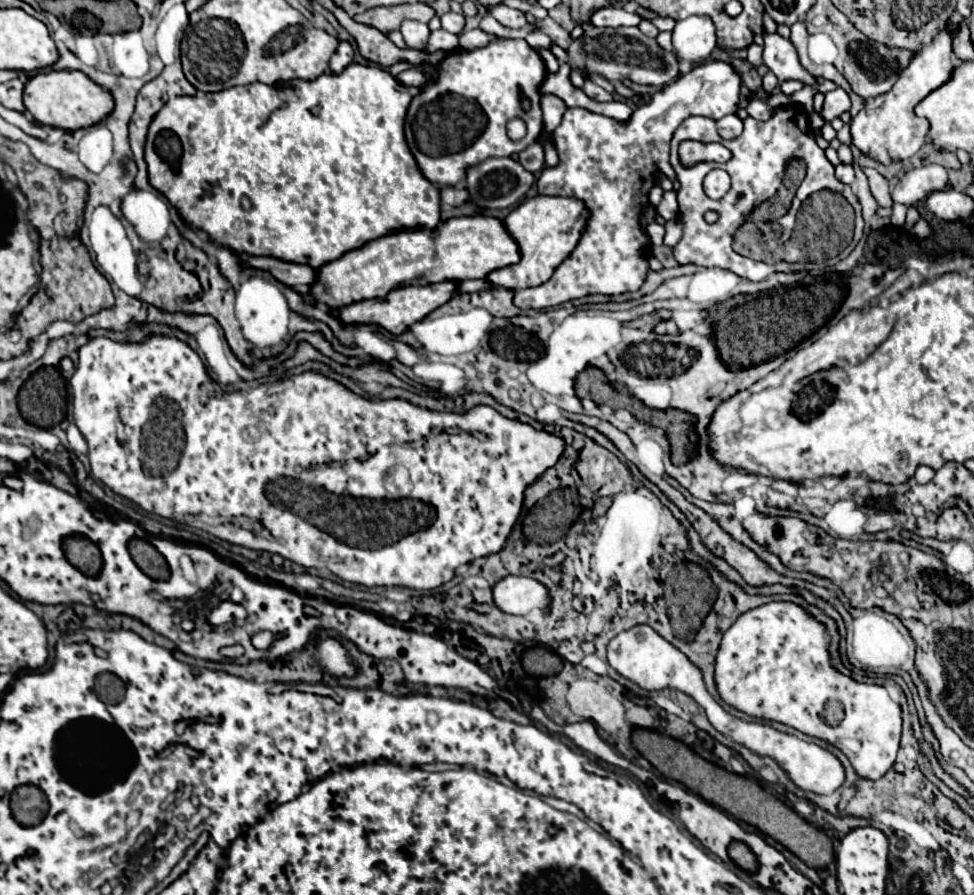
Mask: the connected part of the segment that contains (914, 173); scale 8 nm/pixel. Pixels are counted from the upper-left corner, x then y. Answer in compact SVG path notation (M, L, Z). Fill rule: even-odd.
M928 165L920 169L910 169L892 189L894 203L916 205L934 191L942 191L948 185L948 169L940 165Z

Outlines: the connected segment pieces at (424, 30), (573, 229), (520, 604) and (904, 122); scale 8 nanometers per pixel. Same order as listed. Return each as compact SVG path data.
M404 21L400 27L400 33L404 35L404 41L410 49L424 49L428 45L430 29L426 23L420 21Z
M536 195L532 199L522 201L504 219L506 231L520 249L520 261L516 265L502 267L500 271L490 271L486 275L486 281L494 287L504 287L510 291L546 283L556 271L556 267L572 253L572 247L576 247L580 231L584 231L584 219L588 219L588 211L584 211L584 203L580 203L578 199Z
M508 575L500 579L492 587L492 599L502 613L510 615L526 615L534 607L548 611L550 607L548 589L530 577Z
M946 25L944 29L940 29L930 43L920 47L914 61L900 73L894 87L880 97L868 99L864 109L852 119L850 123L852 145L858 147L864 155L872 157L882 165L890 165L894 161L910 159L926 143L928 121L920 121L920 117L916 117L914 113L914 107L920 99L924 99L924 95L928 95L928 91L934 91L936 87L940 87L940 83L948 81L948 75L952 73L954 67L950 39L950 31L954 29L956 25Z

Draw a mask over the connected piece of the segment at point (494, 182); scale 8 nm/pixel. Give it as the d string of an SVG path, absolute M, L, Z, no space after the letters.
M486 159L474 167L466 169L466 191L470 193L470 201L482 209L506 209L518 203L534 183L534 175L526 171L518 161L506 159Z

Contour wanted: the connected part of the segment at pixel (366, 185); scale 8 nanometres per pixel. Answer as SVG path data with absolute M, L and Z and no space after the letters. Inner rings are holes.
M348 65L340 75L324 73L314 81L298 81L298 87L282 85L264 85L264 83L250 83L224 89L216 93L206 95L194 95L194 97L172 97L164 103L164 107L154 115L146 145L144 145L144 159L148 165L148 181L150 185L160 191L172 207L178 211L178 215L194 229L202 229L210 235L212 241L220 243L222 247L232 249L234 253L248 253L248 255L268 255L290 263L302 263L310 265L314 269L322 267L324 263L330 263L332 259L338 259L346 251L352 251L356 247L362 247L364 243L404 231L404 229L432 229L440 223L440 191L436 185L428 183L424 175L420 175L420 169L416 167L416 161L412 159L412 153L408 151L408 145L402 137L404 117L408 103L414 95L420 93L420 87L408 87L400 85L388 71L382 71L376 65ZM248 197L252 201L252 209L244 211L240 205L240 199Z

